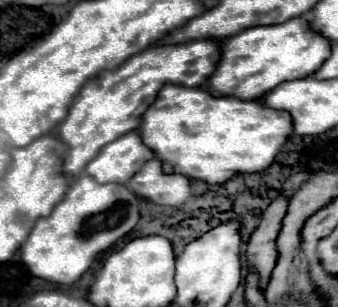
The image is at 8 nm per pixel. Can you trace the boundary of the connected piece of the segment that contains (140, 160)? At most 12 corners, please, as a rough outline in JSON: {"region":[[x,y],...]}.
{"region":[[130,131],[86,165],[98,183],[126,183],[154,153]]}

